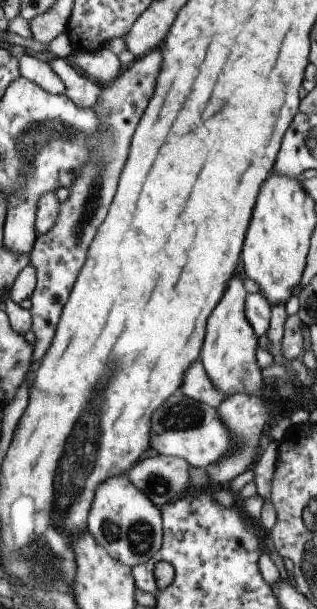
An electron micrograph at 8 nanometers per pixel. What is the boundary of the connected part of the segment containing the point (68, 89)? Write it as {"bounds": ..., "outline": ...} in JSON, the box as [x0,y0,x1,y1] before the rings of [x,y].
{"bounds":[49,59,102,108],"outline":[[[52,59],[49,62],[54,74],[62,80],[65,95],[80,108],[92,107],[101,95],[102,86],[85,76],[76,74],[66,59]]]}

